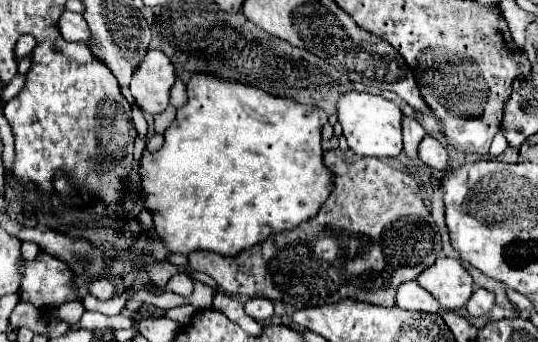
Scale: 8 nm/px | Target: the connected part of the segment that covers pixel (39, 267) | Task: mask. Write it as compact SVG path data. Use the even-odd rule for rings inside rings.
M45 251L33 261L21 259L21 285L19 299L29 301L37 309L49 311L67 301L77 301L77 287L73 285L73 273L65 261L51 257Z

